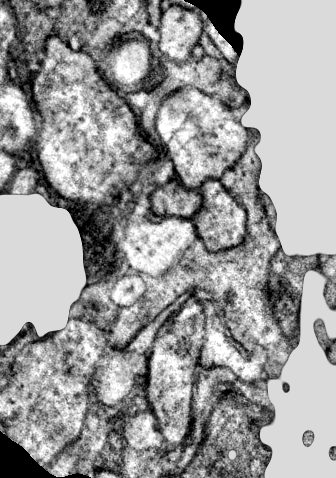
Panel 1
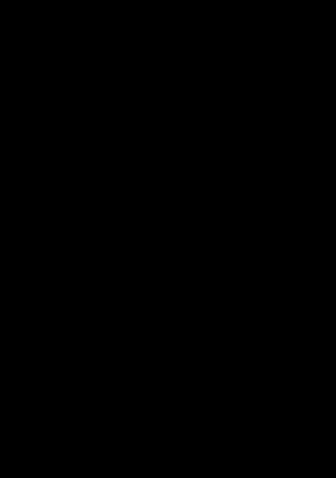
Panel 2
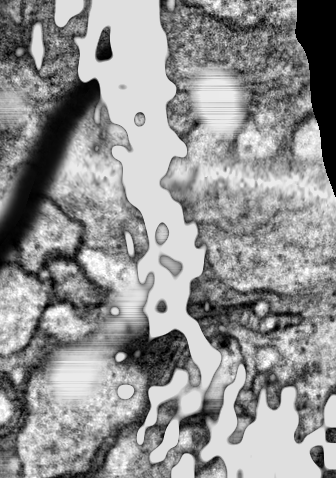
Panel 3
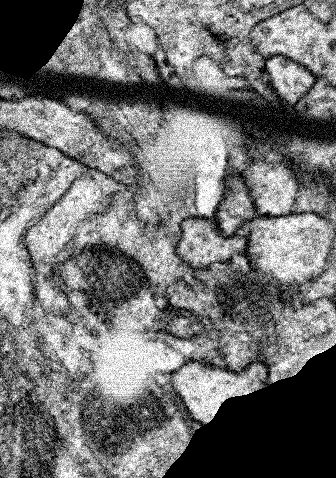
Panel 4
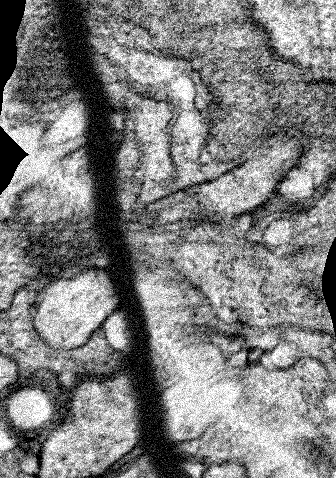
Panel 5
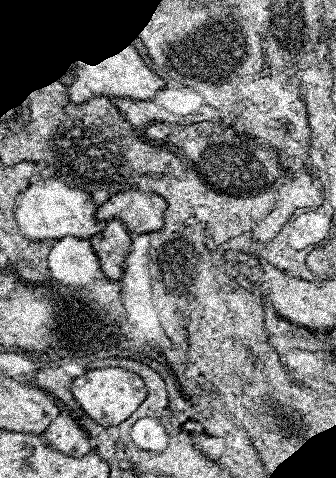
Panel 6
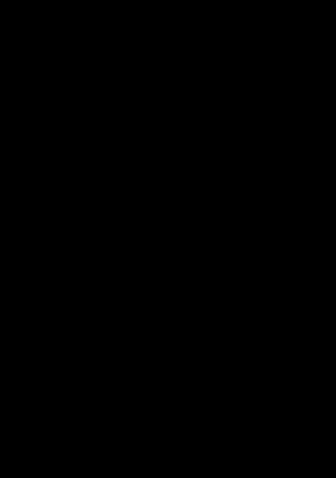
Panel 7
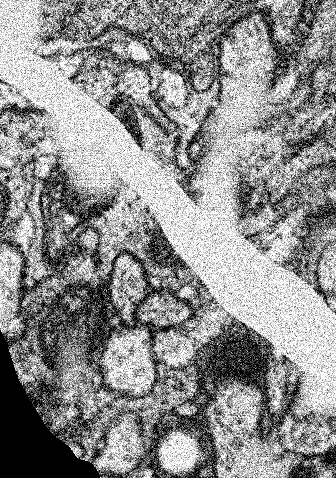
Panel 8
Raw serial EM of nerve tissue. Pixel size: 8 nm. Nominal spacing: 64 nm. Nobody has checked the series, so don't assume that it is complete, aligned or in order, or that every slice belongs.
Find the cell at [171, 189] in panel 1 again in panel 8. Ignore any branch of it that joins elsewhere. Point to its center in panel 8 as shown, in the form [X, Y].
[163, 309]

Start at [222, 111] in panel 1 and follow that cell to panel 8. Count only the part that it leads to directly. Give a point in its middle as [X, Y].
[129, 363]

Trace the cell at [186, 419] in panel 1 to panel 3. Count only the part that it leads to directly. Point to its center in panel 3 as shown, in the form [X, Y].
[202, 153]

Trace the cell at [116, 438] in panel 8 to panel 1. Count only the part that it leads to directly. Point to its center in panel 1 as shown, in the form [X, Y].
[179, 27]

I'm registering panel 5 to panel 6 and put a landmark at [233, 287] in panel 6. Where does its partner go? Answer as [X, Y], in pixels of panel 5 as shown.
[190, 225]

